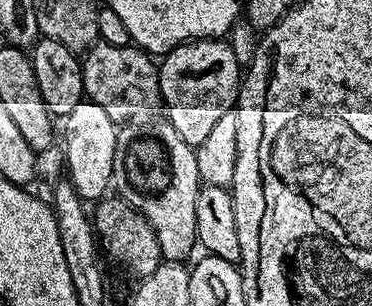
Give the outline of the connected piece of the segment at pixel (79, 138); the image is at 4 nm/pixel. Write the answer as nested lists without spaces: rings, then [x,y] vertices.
[[[87,100],[76,106],[64,118],[63,124],[68,179],[83,200],[99,201],[107,195],[107,188],[113,183],[118,126],[100,106]]]

